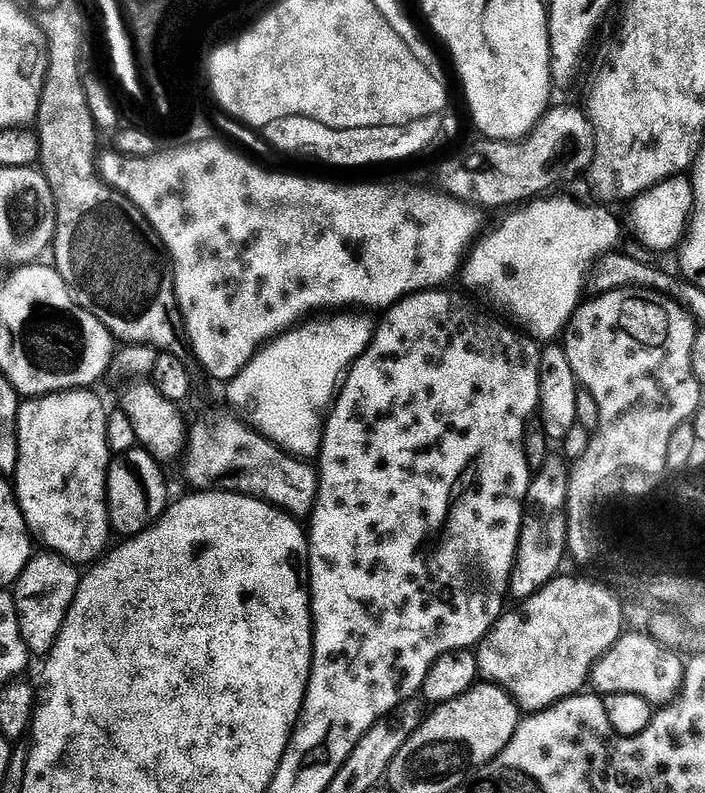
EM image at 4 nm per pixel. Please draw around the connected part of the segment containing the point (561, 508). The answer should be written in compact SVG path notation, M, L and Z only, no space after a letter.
M552 454L544 468L533 475L516 566L512 571L512 581L508 583L511 599L516 599L516 602L529 600L561 575L563 568L560 567L568 556L568 473L565 461Z

